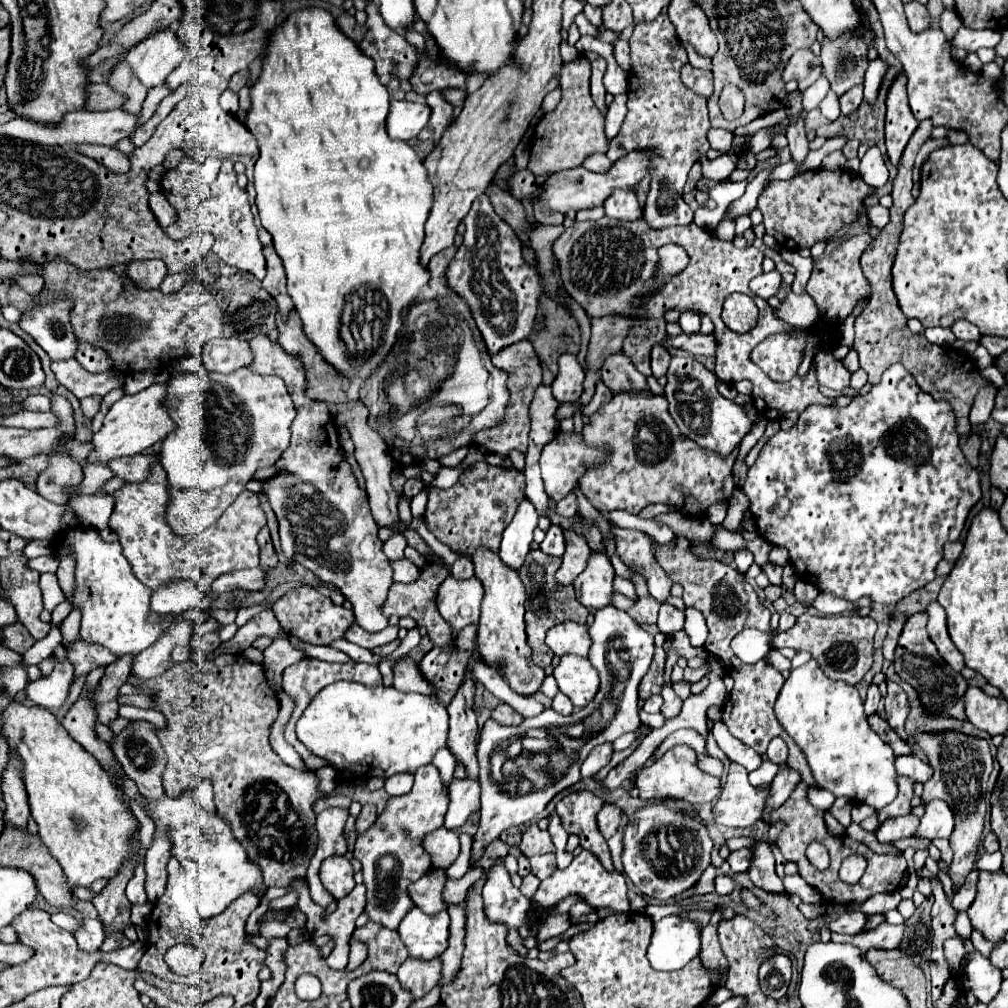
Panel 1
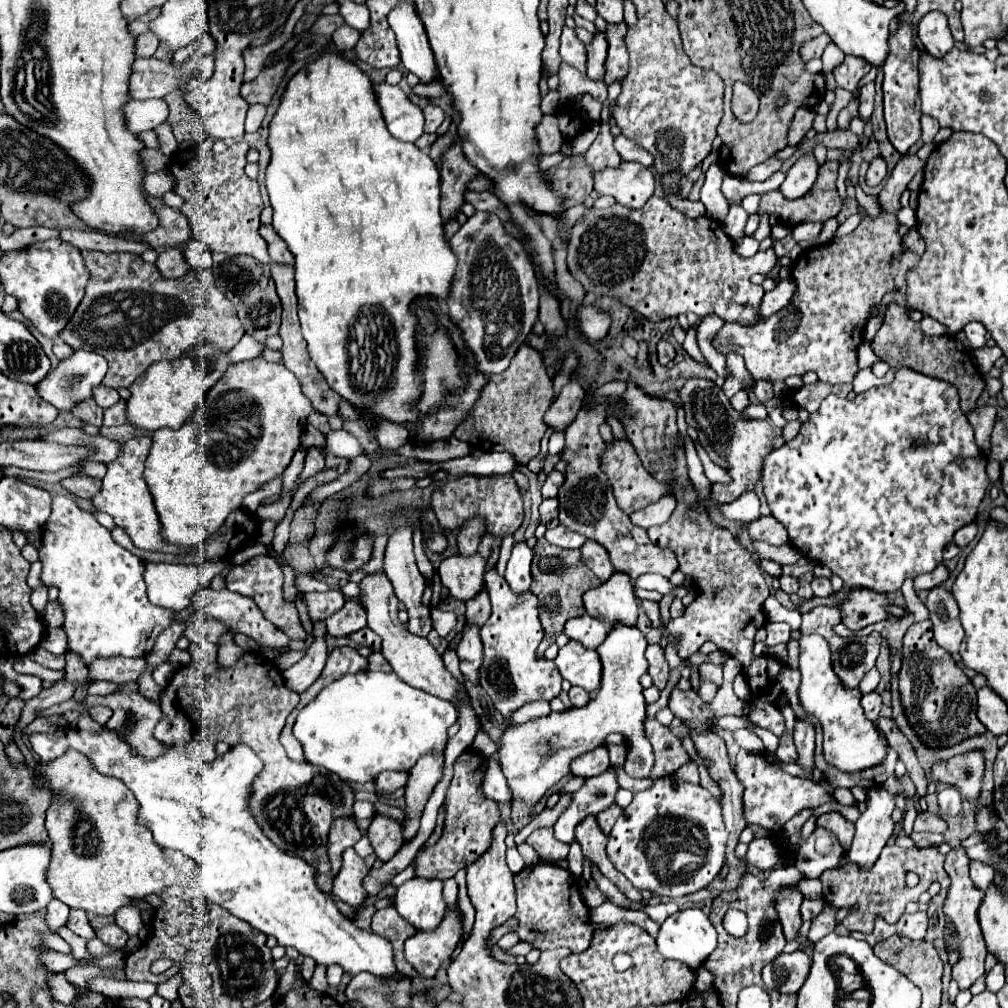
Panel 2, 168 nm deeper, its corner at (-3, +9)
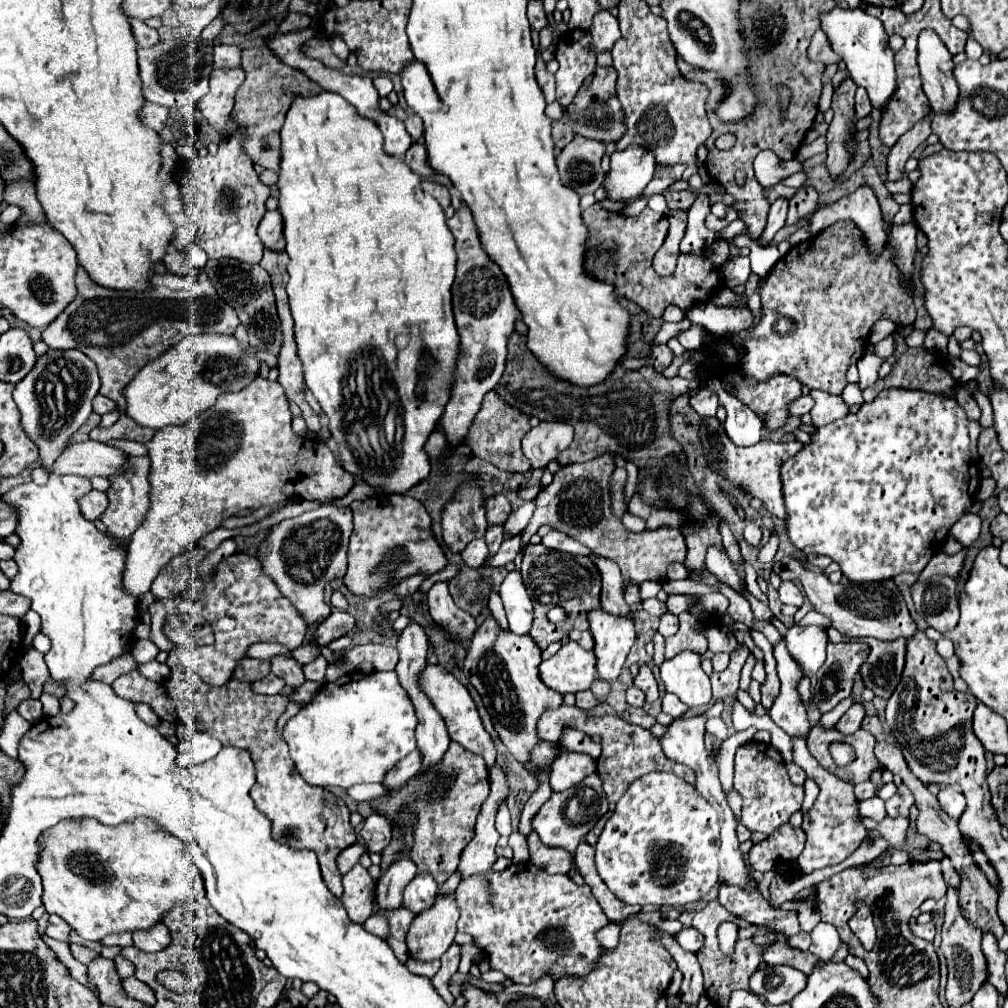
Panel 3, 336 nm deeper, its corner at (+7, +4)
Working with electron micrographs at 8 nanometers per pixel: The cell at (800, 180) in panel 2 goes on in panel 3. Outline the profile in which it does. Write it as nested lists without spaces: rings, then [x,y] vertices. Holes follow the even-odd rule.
[[[781,197],[777,201],[771,203],[771,211],[769,211],[769,221],[767,221],[767,229],[763,231],[761,235],[761,245],[767,245],[773,235],[785,225],[785,217],[787,217],[787,211],[789,211],[789,199]]]

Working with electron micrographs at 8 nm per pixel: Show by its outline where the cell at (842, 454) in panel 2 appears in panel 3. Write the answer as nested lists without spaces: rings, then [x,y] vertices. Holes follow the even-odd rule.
[[[883,389],[871,403],[863,403],[857,413],[849,413],[847,417],[817,427],[811,433],[811,441],[803,445],[803,449],[787,459],[781,465],[781,483],[783,483],[783,503],[787,517],[785,531],[791,543],[805,555],[827,555],[831,561],[839,563],[841,573],[853,583],[873,583],[873,581],[887,581],[899,573],[921,573],[925,565],[931,561],[935,553],[941,551],[949,529],[971,509],[977,489],[981,483],[981,469],[979,469],[979,453],[977,453],[977,435],[981,433],[981,425],[977,421],[967,421],[965,411],[959,403],[945,395],[933,395],[927,391],[913,391],[913,389]]]

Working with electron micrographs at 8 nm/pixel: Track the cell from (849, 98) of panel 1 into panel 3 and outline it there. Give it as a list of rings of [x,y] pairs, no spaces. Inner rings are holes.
[[[859,87],[857,89],[857,93],[855,93],[855,111],[857,111],[857,119],[863,119],[863,117],[867,117],[869,113],[871,113],[871,101],[869,101],[869,97],[867,97],[867,91],[863,89],[863,87]]]

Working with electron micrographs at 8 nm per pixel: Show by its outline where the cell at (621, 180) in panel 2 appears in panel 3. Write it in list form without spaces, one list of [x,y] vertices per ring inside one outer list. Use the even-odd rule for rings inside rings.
[[[631,145],[623,151],[611,153],[611,169],[603,179],[607,199],[631,205],[643,197],[647,183],[653,179],[655,157],[651,151]]]

